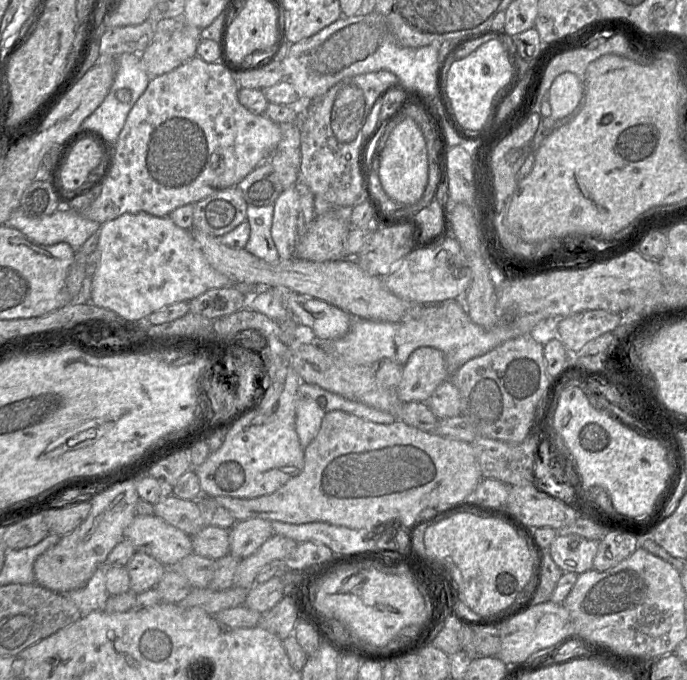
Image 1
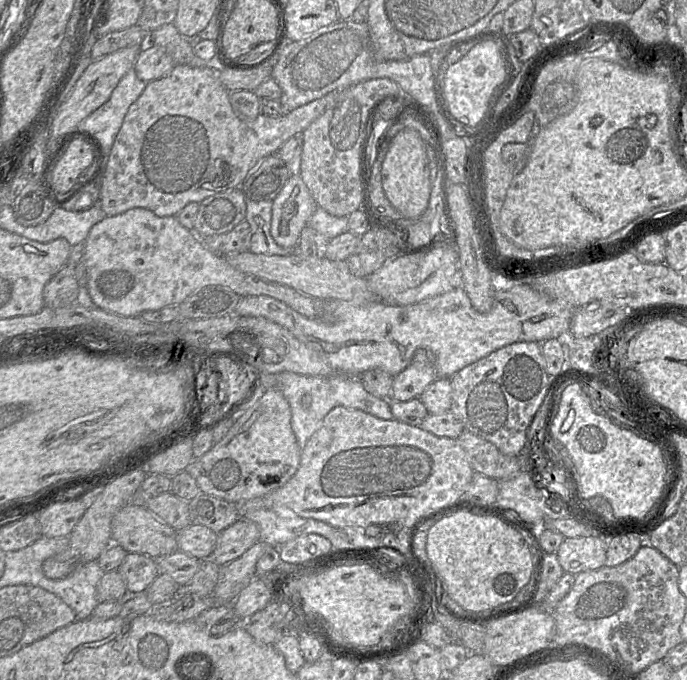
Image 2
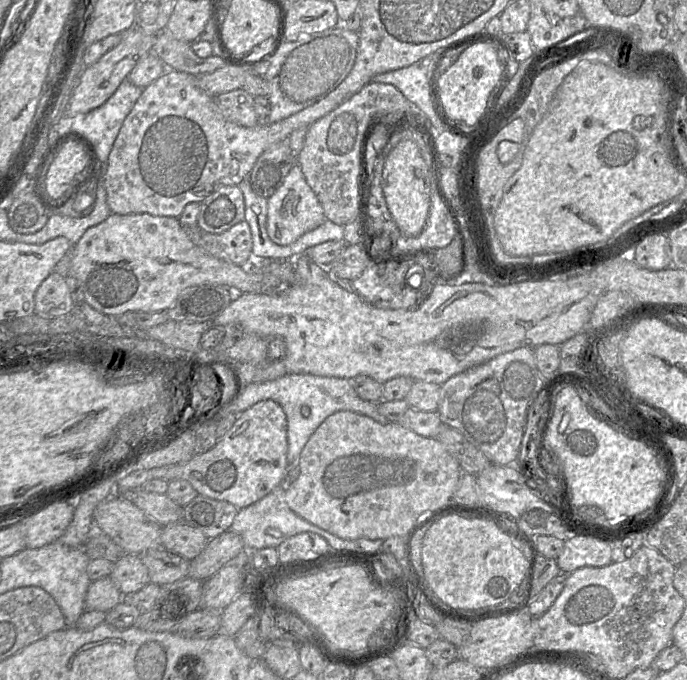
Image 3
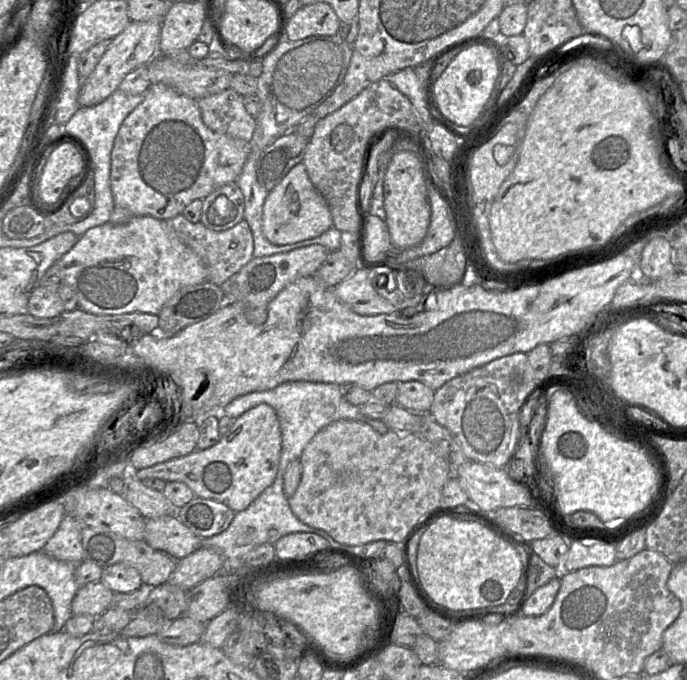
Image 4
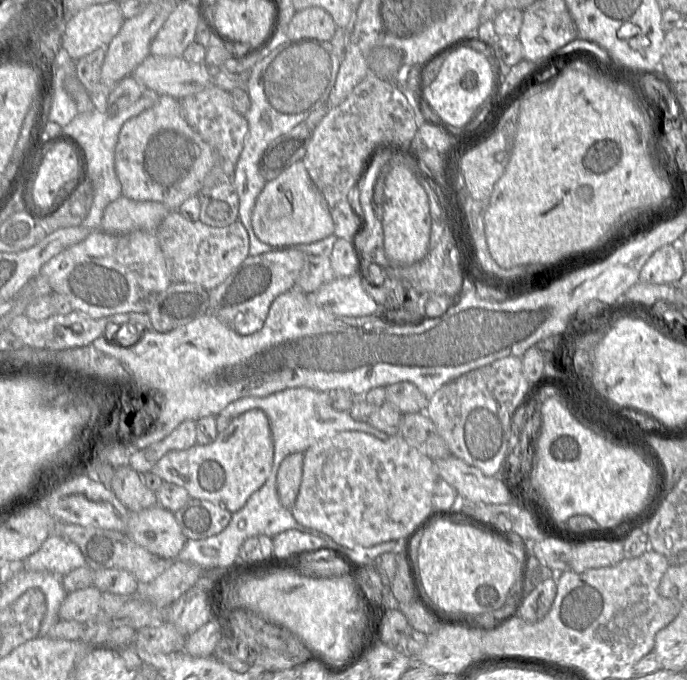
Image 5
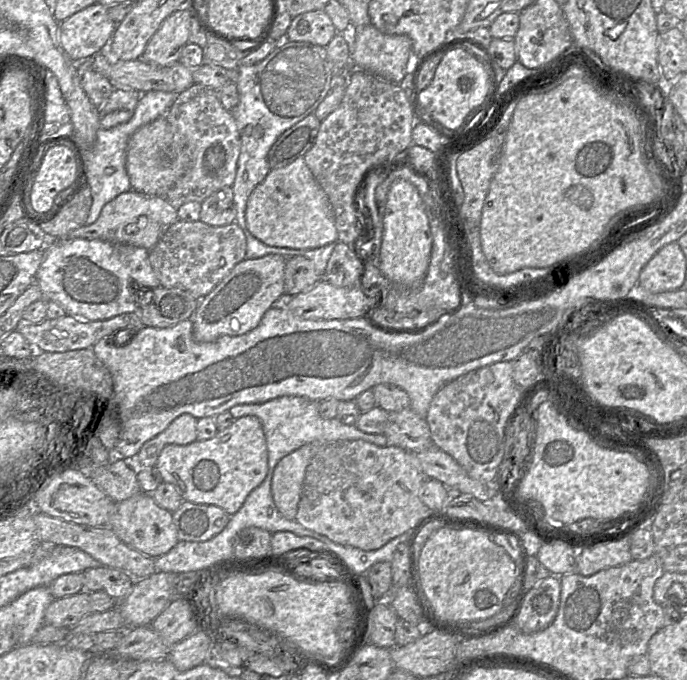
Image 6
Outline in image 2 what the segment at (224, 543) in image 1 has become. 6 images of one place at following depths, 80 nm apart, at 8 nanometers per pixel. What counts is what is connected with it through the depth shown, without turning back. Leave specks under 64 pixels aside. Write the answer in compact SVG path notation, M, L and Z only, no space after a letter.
M199 524L178 530L176 534L178 550L198 560L206 560L210 557L217 539L217 533Z

